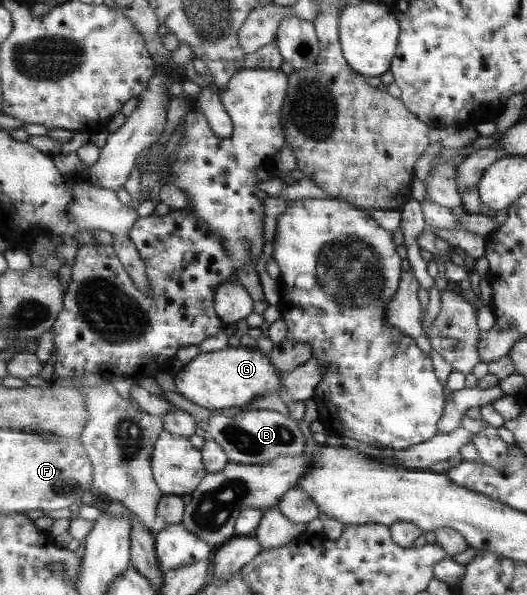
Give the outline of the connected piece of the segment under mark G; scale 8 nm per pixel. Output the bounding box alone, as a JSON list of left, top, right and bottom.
[173,346,281,411]

